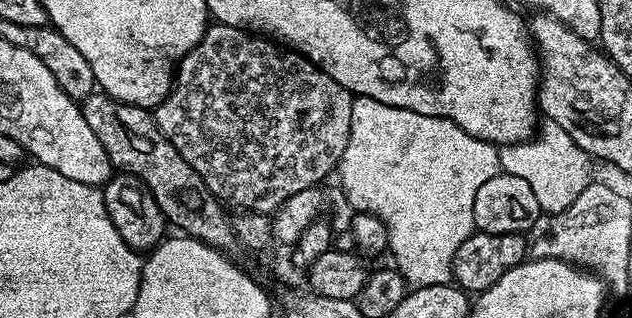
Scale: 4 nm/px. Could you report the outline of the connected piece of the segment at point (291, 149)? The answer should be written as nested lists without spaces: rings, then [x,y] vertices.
[[[219,24],[209,25],[208,31],[198,40],[196,47],[189,51],[186,57],[180,59],[175,71],[172,89],[167,96],[154,107],[154,117],[161,134],[177,149],[182,159],[194,170],[205,182],[206,188],[221,203],[227,204],[240,212],[253,214],[271,215],[294,192],[302,192],[311,186],[319,187],[320,181],[328,173],[335,171],[340,165],[342,152],[346,150],[346,144],[350,140],[350,120],[352,119],[353,95],[338,80],[326,76],[312,61],[304,55],[289,50],[263,36],[257,36],[246,30],[239,30],[233,26]]]

